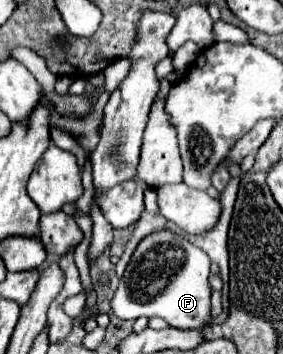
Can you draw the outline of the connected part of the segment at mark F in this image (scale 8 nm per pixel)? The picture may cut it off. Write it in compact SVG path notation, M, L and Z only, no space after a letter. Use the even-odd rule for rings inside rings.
M168 228L156 230L138 242L130 264L120 278L120 286L112 300L112 310L122 320L160 316L174 328L202 328L210 322L208 274L210 258L204 250L194 246L184 234Z

